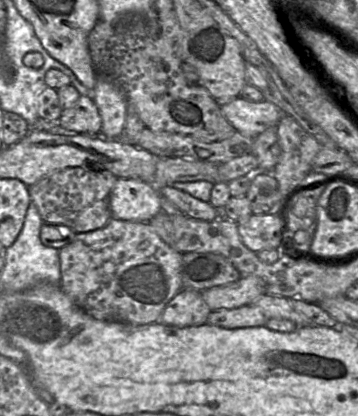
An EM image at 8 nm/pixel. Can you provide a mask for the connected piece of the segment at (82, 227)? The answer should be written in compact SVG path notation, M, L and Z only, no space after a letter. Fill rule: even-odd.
M71 167L55 171L28 186L30 200L47 224L66 226L75 233L104 227L112 218L109 197L117 181L110 171L92 167Z

